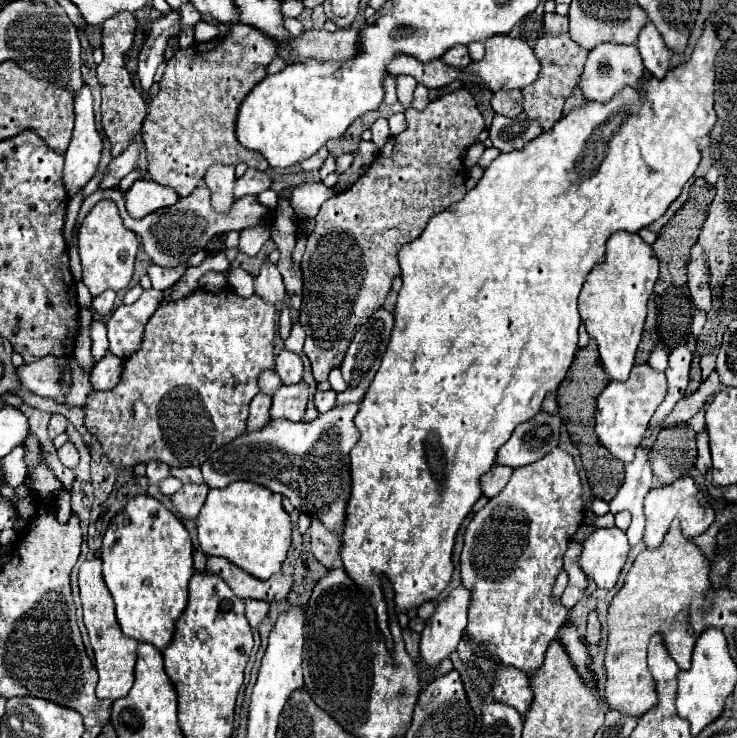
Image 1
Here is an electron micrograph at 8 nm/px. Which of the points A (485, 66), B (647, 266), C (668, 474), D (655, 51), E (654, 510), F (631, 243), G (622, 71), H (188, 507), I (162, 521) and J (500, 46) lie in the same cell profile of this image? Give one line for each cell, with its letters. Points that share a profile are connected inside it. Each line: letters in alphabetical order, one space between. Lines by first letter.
A J
B F
C
D
E
G
H
I

